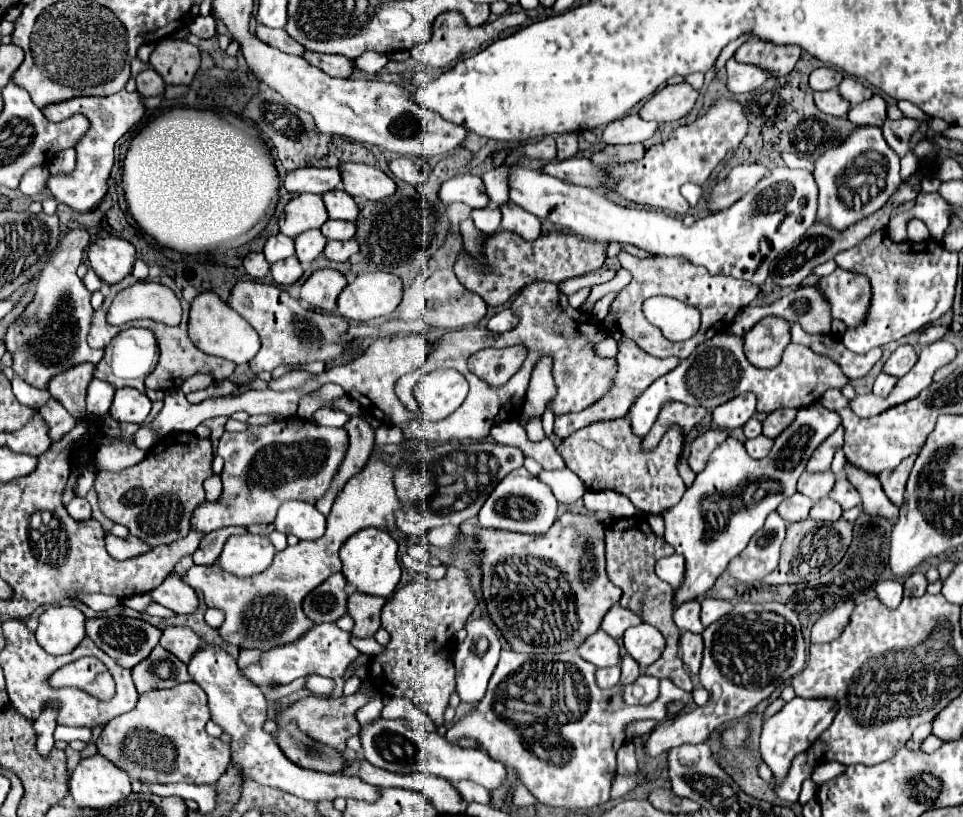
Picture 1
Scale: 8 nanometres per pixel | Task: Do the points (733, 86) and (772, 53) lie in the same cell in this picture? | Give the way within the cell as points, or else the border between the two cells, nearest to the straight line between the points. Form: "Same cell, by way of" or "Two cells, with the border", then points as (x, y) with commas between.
Two cells, with the border (733, 59), (743, 62), (744, 64), (760, 65), (761, 67), (764, 67), (764, 70), (768, 70), (770, 78)

